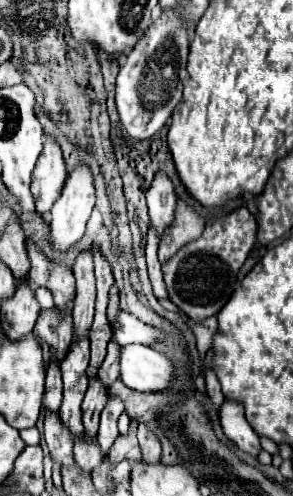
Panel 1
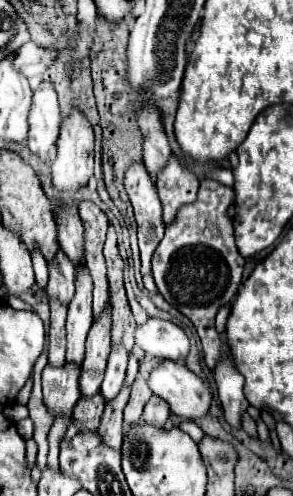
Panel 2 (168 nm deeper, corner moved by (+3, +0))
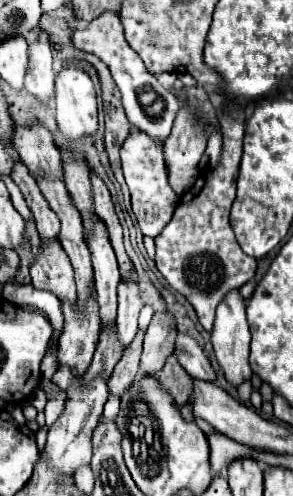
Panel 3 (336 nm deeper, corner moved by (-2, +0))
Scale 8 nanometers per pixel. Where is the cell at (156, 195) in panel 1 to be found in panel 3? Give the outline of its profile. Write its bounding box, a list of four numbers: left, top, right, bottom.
[72,11,180,141]

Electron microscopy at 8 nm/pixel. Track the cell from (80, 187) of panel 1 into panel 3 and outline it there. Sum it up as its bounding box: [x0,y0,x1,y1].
[56,61,98,141]

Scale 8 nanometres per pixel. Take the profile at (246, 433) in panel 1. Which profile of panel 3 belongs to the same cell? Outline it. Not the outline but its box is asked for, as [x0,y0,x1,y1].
[212,289,252,387]

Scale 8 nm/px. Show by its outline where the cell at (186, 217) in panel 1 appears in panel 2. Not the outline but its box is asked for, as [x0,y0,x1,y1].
[155,157,199,225]

